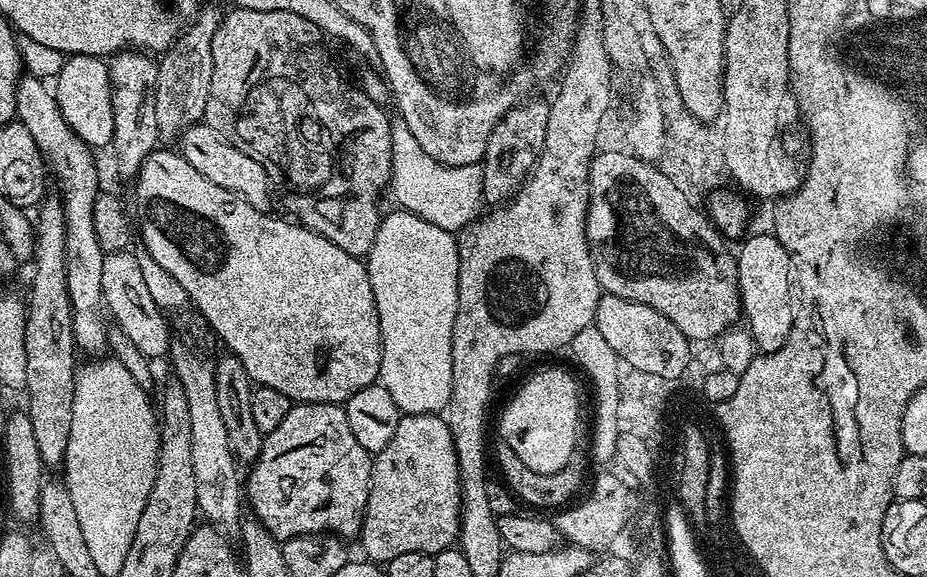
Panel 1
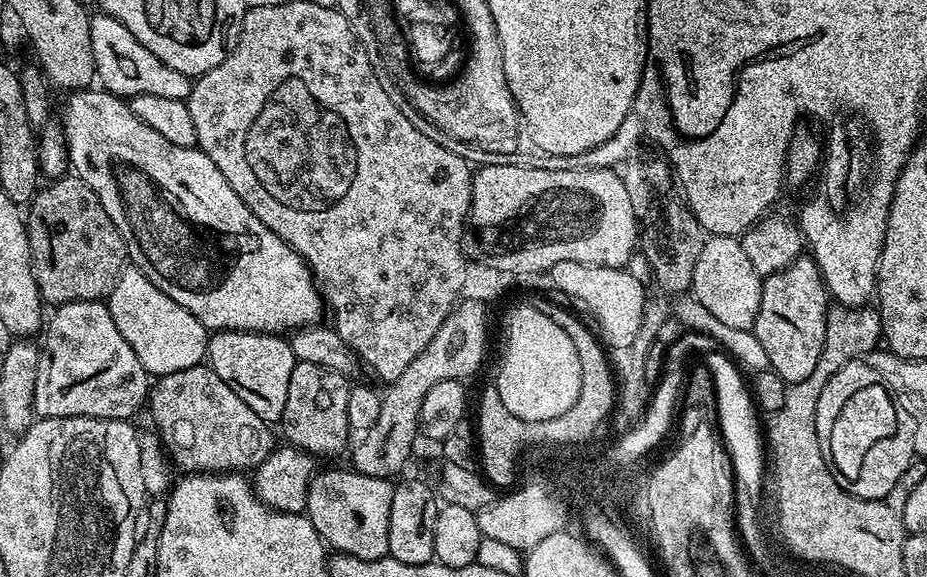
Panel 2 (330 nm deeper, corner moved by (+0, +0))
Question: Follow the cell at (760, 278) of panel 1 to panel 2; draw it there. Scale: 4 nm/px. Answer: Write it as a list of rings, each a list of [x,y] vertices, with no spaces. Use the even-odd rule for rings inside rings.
[[[802,254],[786,270],[763,277],[754,331],[766,349],[769,369],[777,372],[785,384],[797,384],[814,374],[826,342],[829,307],[830,293],[811,255]]]

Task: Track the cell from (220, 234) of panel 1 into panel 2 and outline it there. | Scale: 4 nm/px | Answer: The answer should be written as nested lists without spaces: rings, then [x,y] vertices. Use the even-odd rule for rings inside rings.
[[[107,90],[92,91],[73,91],[69,95],[72,97],[64,104],[62,127],[64,140],[68,144],[68,163],[71,171],[80,176],[82,182],[86,182],[86,186],[90,186],[90,190],[94,190],[94,194],[98,194],[98,198],[102,202],[102,210],[106,210],[106,214],[110,214],[110,222],[114,222],[118,234],[122,234],[131,267],[142,270],[142,274],[146,274],[146,278],[150,278],[150,282],[154,282],[154,286],[158,286],[158,290],[162,290],[162,294],[174,298],[174,302],[178,302],[178,306],[186,306],[186,310],[190,310],[190,314],[194,314],[194,318],[198,318],[198,322],[202,322],[204,327],[209,330],[288,334],[297,328],[307,328],[309,324],[321,323],[322,317],[320,315],[325,315],[326,305],[320,295],[320,289],[312,271],[308,268],[308,263],[282,238],[278,238],[278,234],[274,234],[274,230],[267,228],[252,213],[250,206],[246,206],[246,202],[242,202],[242,198],[238,198],[238,194],[234,194],[234,186],[230,186],[230,182],[226,182],[226,178],[222,178],[222,170],[218,170],[218,166],[214,166],[214,162],[210,162],[207,154],[200,151],[199,147],[183,148],[166,142],[166,138],[162,138],[162,134],[158,134],[158,130],[150,130],[150,126],[146,126],[146,122],[142,122],[142,118],[133,114],[131,103],[125,97],[116,96]]]

